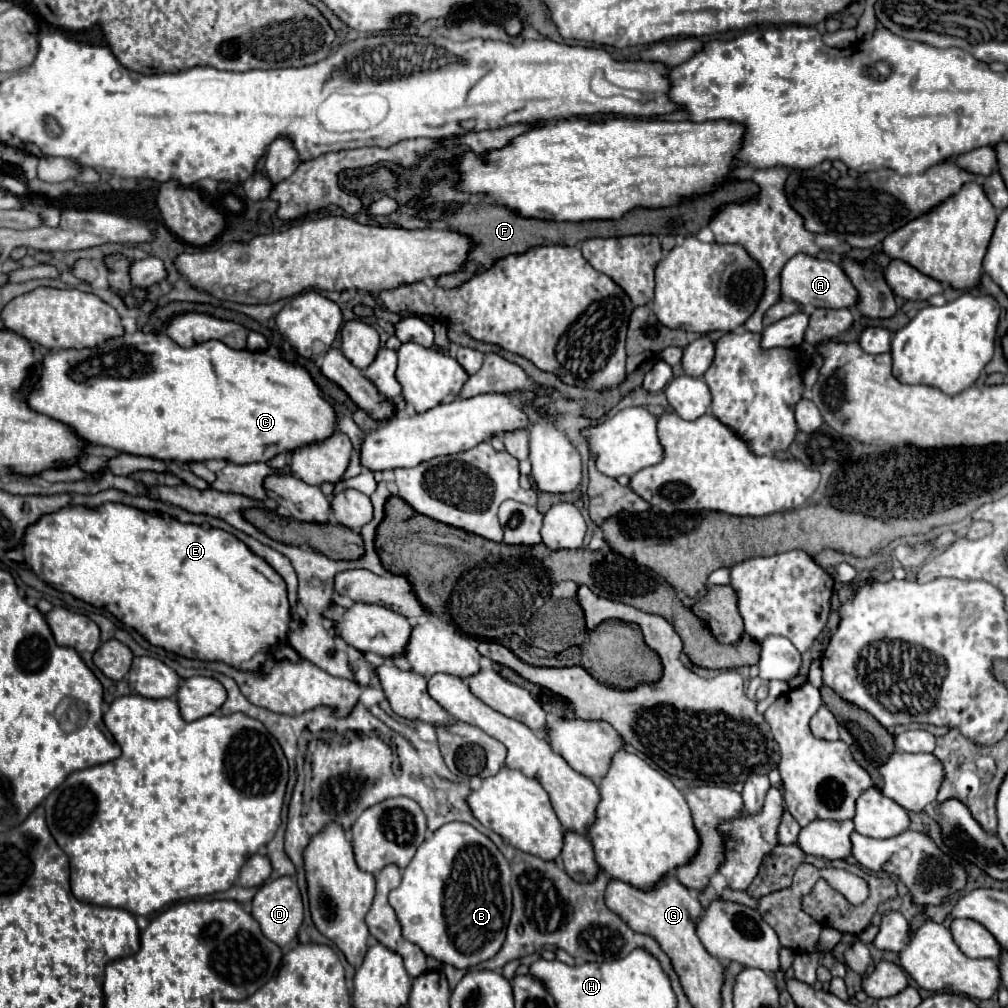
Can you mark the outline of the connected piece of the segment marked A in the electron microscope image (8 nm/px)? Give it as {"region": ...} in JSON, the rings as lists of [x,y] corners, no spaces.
{"region":[[[797,254],[785,264],[781,272],[781,292],[783,296],[799,302],[803,308],[853,308],[859,304],[859,292],[841,266],[807,254]]]}

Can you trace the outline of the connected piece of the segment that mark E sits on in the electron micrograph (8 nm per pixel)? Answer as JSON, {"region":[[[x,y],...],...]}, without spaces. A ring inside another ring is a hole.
{"region":[[[105,504],[97,510],[73,506],[45,514],[29,526],[23,554],[37,578],[91,606],[107,608],[153,646],[185,658],[225,662],[235,670],[257,672],[271,658],[271,648],[289,636],[291,610],[285,580],[225,530],[165,520],[161,514],[141,512],[125,504]]]}

